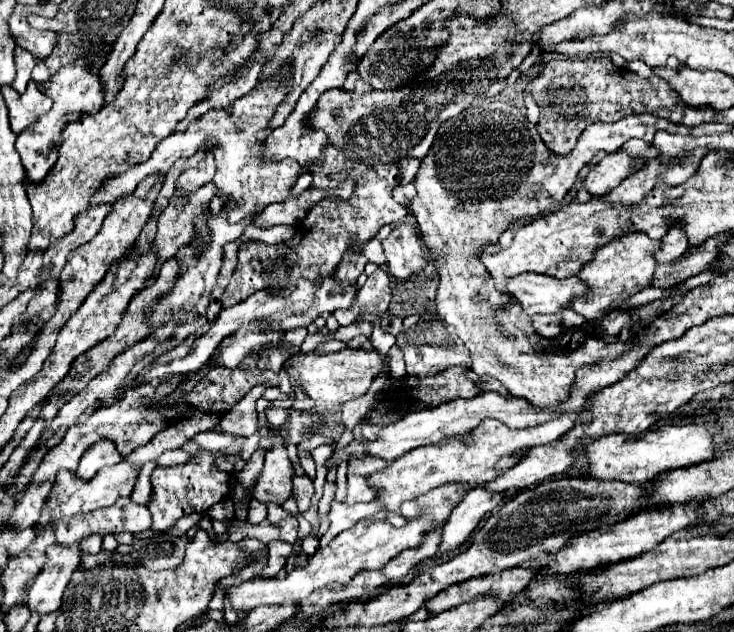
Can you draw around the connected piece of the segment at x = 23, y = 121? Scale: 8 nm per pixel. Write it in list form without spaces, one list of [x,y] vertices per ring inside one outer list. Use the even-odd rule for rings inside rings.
[[[34,81],[28,83],[26,93],[16,93],[10,85],[2,87],[2,95],[6,101],[6,107],[10,111],[10,127],[18,135],[28,125],[32,125],[42,113],[46,113],[52,107],[52,101],[44,97],[44,93],[38,89]]]

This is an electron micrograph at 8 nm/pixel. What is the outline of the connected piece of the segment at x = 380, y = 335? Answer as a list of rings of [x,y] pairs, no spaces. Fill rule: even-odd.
[[[365,314],[360,317],[362,321],[371,321],[374,324],[374,329],[371,334],[371,343],[374,350],[387,359],[387,353],[395,344],[396,339],[393,335],[385,333],[380,326],[380,318],[378,315]]]

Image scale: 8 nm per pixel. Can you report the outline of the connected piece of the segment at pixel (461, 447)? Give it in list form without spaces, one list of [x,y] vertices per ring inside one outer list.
[[[586,409],[582,413],[562,413],[558,419],[552,419],[544,425],[520,429],[520,431],[508,429],[500,421],[484,421],[476,429],[476,435],[472,441],[464,443],[460,439],[448,439],[448,441],[442,441],[440,445],[426,445],[426,447],[414,449],[412,453],[406,453],[404,457],[398,457],[396,461],[392,461],[386,469],[372,473],[368,477],[368,487],[376,489],[376,501],[382,503],[382,509],[386,513],[384,517],[388,517],[392,525],[404,525],[404,515],[400,513],[400,505],[404,501],[414,501],[420,495],[448,483],[462,483],[462,485],[468,485],[470,489],[482,483],[490,483],[498,475],[496,463],[502,457],[510,455],[514,449],[530,449],[536,445],[548,445],[560,439],[566,431],[570,431],[576,421],[590,421],[590,413]]]

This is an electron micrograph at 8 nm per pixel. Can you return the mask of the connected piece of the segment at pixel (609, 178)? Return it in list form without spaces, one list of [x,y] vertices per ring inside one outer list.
[[[610,153],[598,165],[594,165],[584,179],[584,187],[590,195],[602,197],[618,187],[626,177],[632,175],[632,157],[626,153]]]

